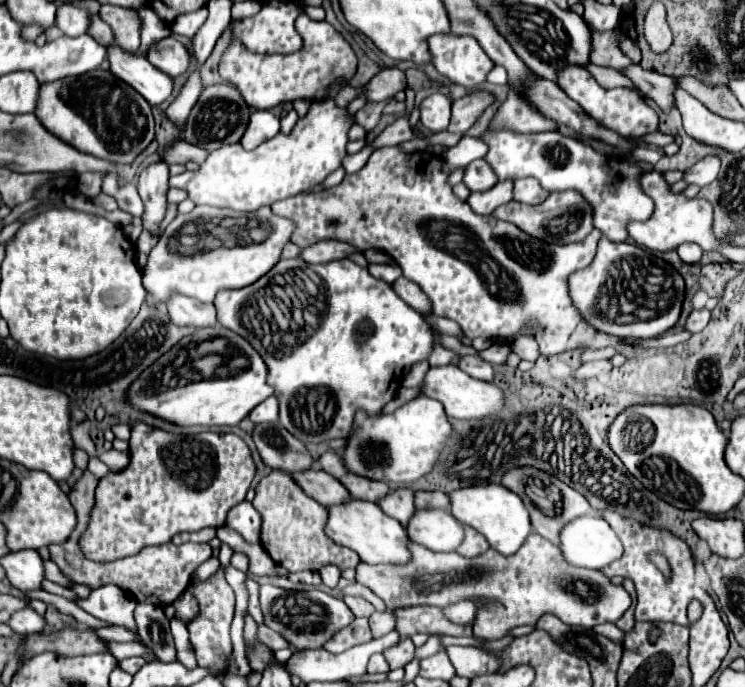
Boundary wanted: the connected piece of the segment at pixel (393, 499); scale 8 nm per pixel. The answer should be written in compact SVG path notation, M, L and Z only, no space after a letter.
M398 488L386 496L386 500L378 502L384 514L390 518L396 518L402 526L408 526L410 518L416 514L416 504L414 504L414 490L410 488Z

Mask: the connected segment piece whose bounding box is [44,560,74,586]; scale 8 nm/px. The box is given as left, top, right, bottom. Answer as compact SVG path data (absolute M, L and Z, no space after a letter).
M52 560L44 562L44 568L46 568L46 580L56 582L56 584L64 584L64 586L74 586L74 582L70 582L64 574L60 574L60 568Z

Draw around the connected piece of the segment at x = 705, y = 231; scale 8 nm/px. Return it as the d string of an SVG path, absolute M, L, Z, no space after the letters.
M652 170L640 176L640 188L644 190L644 194L648 194L654 202L654 212L648 220L644 222L628 222L626 230L630 234L630 238L640 244L646 246L650 250L674 250L678 244L682 242L696 242L700 244L704 250L716 250L716 246L720 244L716 240L716 236L712 234L712 208L710 202L700 200L700 198L684 198L682 194L672 194L670 186L664 182L662 174Z

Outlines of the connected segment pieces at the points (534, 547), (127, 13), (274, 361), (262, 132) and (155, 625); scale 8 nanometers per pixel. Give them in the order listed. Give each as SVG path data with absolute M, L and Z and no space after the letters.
M534 532L528 536L526 544L522 544L522 548L510 556L504 556L504 554L496 552L494 548L488 548L486 552L482 552L474 558L466 558L456 552L450 552L450 554L430 552L428 548L422 548L414 542L410 544L410 550L414 552L414 562L410 562L406 566L392 566L392 564L370 566L370 564L360 562L356 566L356 580L360 584L368 586L370 590L374 590L376 596L380 596L388 604L388 610L404 608L404 606L420 606L420 604L444 608L444 606L468 600L476 606L474 636L484 638L484 640L498 640L498 638L506 636L506 632L516 626L536 624L538 618L548 612L558 616L566 624L578 624L578 626L586 626L586 628L594 628L604 622L618 622L622 618L622 614L630 608L630 602L632 602L628 592L624 590L624 586L614 586L610 582L610 578L604 576L600 570L586 570L586 568L572 566L570 562L566 562L566 558L558 546L550 544L546 538L542 538Z
M104 4L100 8L100 18L108 22L114 30L114 36L118 40L118 46L124 50L138 50L140 46L140 30L142 30L142 20L136 10Z
M294 258L294 260L282 260L280 262L282 264L282 270L302 270L302 272L306 272L306 278L310 278L318 288L314 288L314 296L306 296L304 298L304 312L308 314L306 316L306 322L304 322L304 328L310 328L310 330L306 330L306 340L302 342L302 344L298 344L290 354L284 354L284 356L274 356L274 354L270 354L264 346L262 346L262 338L258 336L258 328L262 328L262 324L258 322L258 300L256 300L256 294L266 286L266 280L258 280L256 284L250 284L250 286L246 286L246 288L238 288L238 290L226 290L226 292L218 292L218 296L216 296L216 300L214 300L214 306L216 306L216 310L218 310L218 322L224 326L224 328L228 328L228 330L232 330L232 332L236 332L236 334L240 334L240 336L244 336L256 350L258 350L258 354L266 360L266 364L268 364L268 370L270 370L270 374L268 374L268 380L270 380L270 384L274 384L274 388L276 388L276 398L278 398L278 402L280 402L280 424L292 434L292 436L298 436L298 440L302 440L304 444L306 442L314 442L314 444L318 444L318 442L328 442L328 440L332 440L332 438L346 438L348 434L350 434L350 428L352 428L352 418L354 418L354 412L358 410L358 408L364 408L364 410L368 410L368 412L378 412L378 410L382 410L384 408L384 404L386 402L390 402L392 400L392 396L396 394L396 390L400 388L400 376L402 376L402 368L404 366L414 366L414 364L418 364L418 362L422 362L422 360L428 360L430 358L430 354L432 354L432 350L434 350L434 332L432 332L432 328L426 324L426 320L424 320L424 316L422 314L418 314L412 306L408 306L396 292L394 292L394 288L388 284L388 282L382 282L382 280L378 280L378 278L374 278L370 272L368 272L368 268L362 268L362 266L358 266L358 264L354 264L354 262L350 262L348 258L344 258L344 260L334 260L334 262L328 262L328 264L306 264L302 258Z
M258 110L250 116L250 124L242 136L244 148L256 148L258 144L274 138L280 132L280 120L270 110Z
M138 604L134 610L134 620L138 626L138 634L142 642L154 648L160 662L174 662L176 648L170 632L170 620L166 618L164 610L154 604Z

